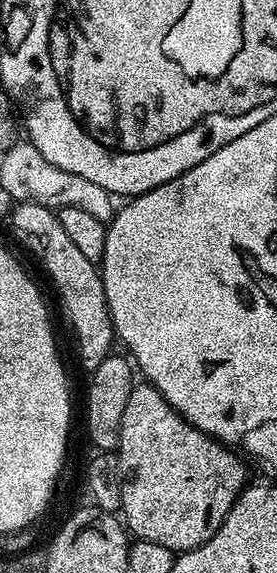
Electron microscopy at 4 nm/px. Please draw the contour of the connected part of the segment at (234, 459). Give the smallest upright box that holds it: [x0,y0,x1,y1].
[116,384,248,552]

